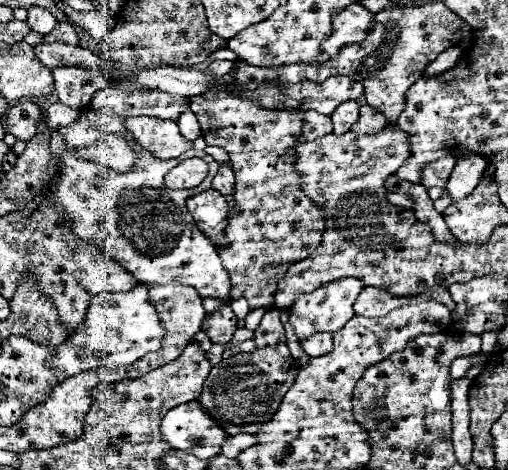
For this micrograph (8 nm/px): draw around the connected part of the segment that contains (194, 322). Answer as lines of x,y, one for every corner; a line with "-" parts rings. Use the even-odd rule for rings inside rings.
153,285
149,289
149,303
153,303
155,311
161,315
161,323
165,328
161,347
156,352
171,352
172,360
169,361
173,361
183,353
185,343
189,343
189,339
193,339
193,335
201,329
201,321
205,319
201,297
193,287
187,285

